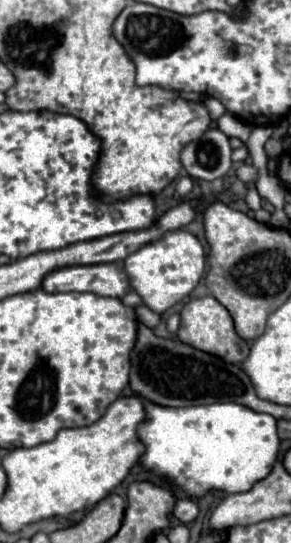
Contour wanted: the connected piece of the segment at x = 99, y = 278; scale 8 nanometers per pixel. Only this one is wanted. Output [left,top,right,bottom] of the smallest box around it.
[42,264,128,298]

